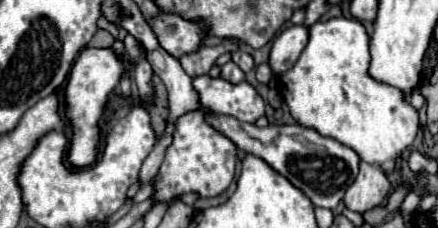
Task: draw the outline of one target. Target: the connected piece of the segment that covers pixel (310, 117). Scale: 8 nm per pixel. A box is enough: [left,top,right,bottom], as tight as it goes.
[280,17,420,175]

